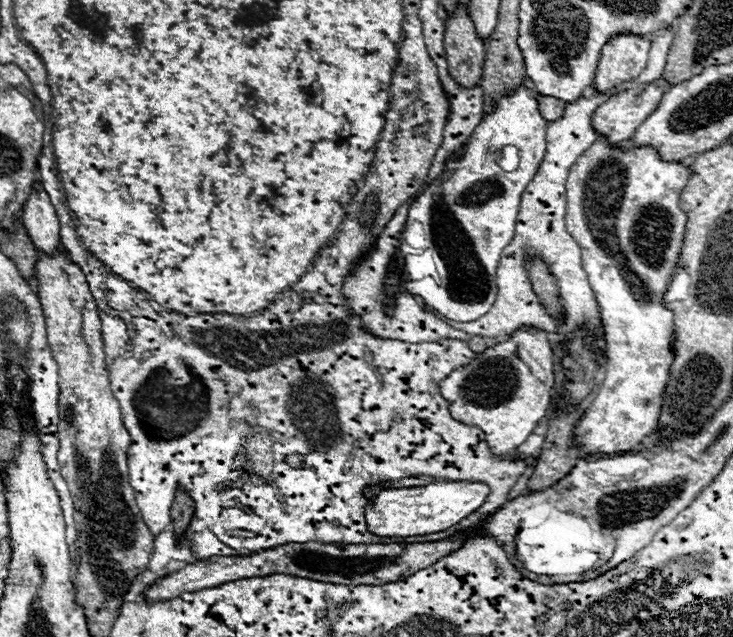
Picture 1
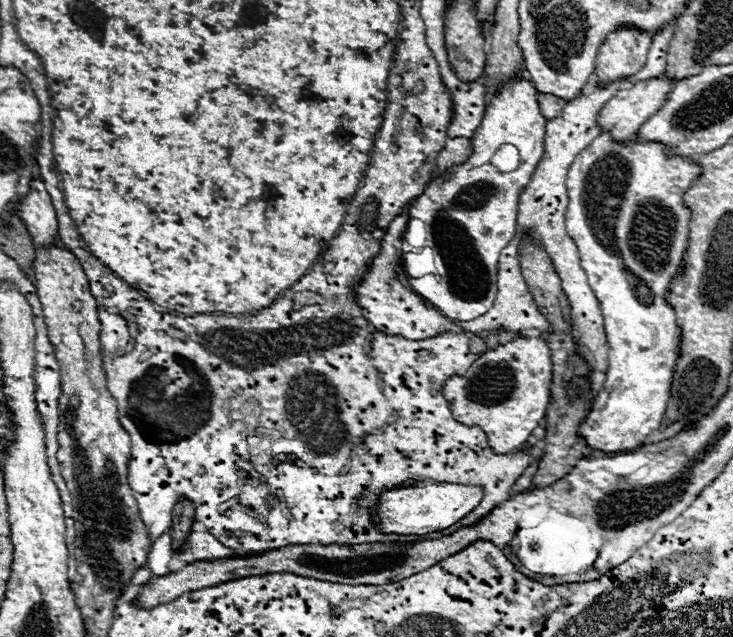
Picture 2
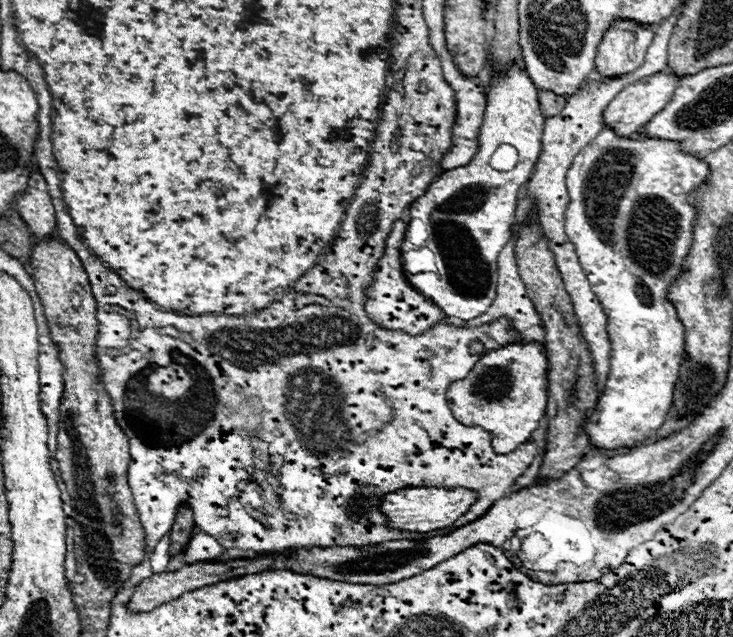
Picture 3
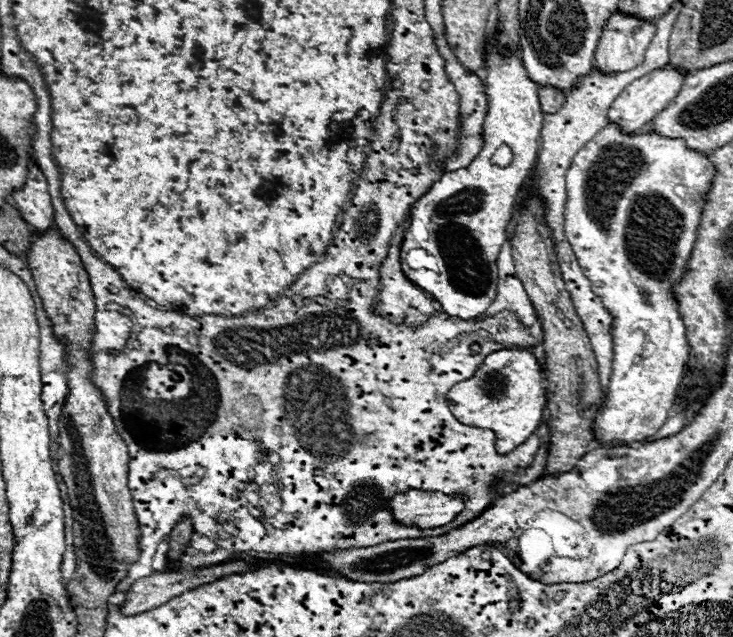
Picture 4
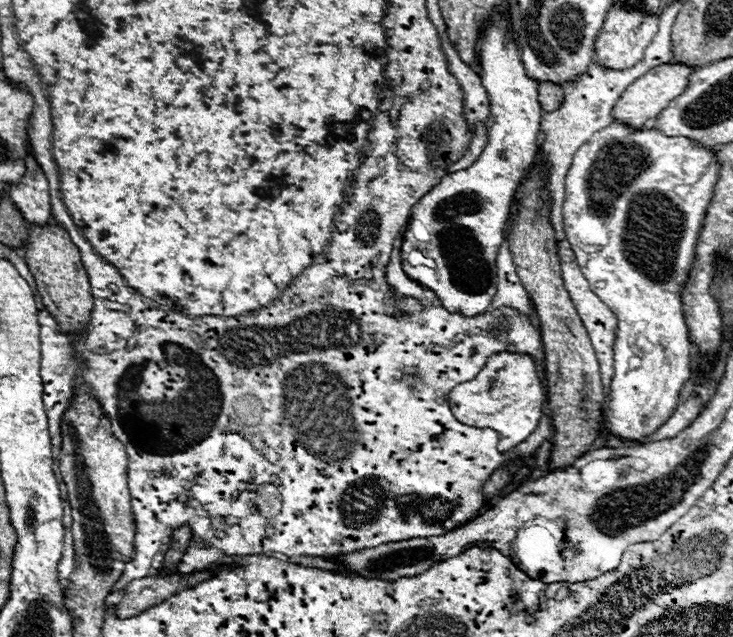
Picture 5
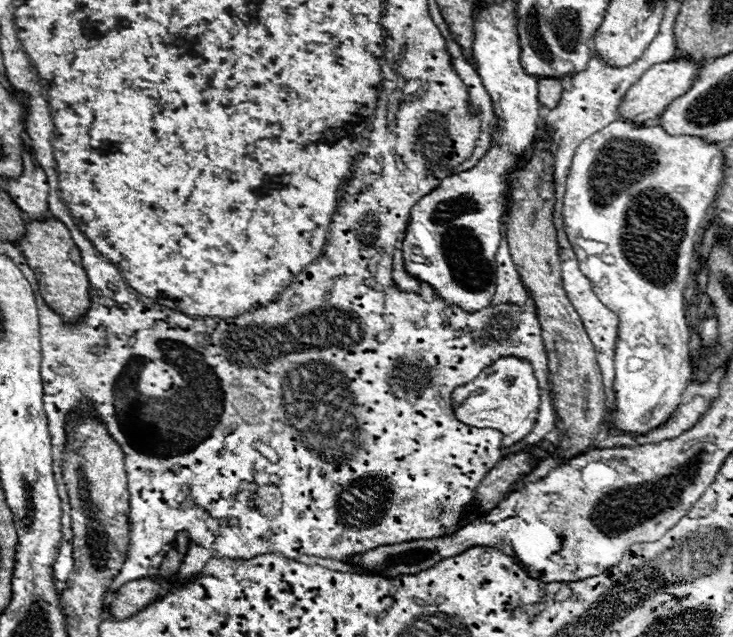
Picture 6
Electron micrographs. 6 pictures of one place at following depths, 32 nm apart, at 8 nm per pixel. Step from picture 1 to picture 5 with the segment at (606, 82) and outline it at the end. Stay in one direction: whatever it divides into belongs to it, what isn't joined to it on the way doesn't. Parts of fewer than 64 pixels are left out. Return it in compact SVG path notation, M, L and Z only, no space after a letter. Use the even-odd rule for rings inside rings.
M618 2L610 12L596 38L596 60L608 70L626 70L638 64L644 56L646 46L652 42L654 34L658 32L658 16L646 16L638 10L626 10Z

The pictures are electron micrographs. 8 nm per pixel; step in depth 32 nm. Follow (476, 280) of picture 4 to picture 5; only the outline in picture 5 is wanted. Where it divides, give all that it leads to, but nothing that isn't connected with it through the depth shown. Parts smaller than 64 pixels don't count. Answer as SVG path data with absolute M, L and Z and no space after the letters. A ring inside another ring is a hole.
M498 14L494 24L482 32L482 38L478 40L478 54L482 64L482 82L486 86L488 98L490 98L490 118L486 120L486 134L488 144L486 150L478 156L478 160L458 172L448 172L426 196L420 198L418 204L414 204L410 212L410 226L406 228L404 242L402 242L402 268L406 276L420 286L432 290L436 298L442 302L442 306L448 312L460 312L462 316L476 316L488 310L494 294L496 294L496 256L506 240L506 224L512 214L514 206L514 194L520 186L520 180L526 176L528 168L532 166L536 154L538 154L538 136L540 136L540 102L538 102L538 82L532 80L522 62L520 62L520 50L518 44L508 40L506 36L506 20ZM410 250L422 250L426 256L436 260L436 270L426 266L410 266L406 262L406 256Z

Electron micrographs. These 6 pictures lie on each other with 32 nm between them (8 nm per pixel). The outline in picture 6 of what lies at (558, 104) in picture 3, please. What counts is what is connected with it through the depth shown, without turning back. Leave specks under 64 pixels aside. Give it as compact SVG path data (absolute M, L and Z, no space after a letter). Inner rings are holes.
M540 78L538 80L538 100L542 106L546 106L548 110L552 110L560 98L562 98L562 84L560 80L554 78Z

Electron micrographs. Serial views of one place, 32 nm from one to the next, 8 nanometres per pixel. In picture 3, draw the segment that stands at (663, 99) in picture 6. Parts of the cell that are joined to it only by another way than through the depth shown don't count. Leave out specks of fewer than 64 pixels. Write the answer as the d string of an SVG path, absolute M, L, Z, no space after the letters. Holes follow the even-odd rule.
M660 72L648 78L642 78L630 86L626 86L604 110L604 126L612 128L618 136L630 138L632 134L638 132L638 128L642 128L654 114L658 114L662 110L662 106L666 106L666 102L672 98L676 84L680 78L668 74L668 72Z

